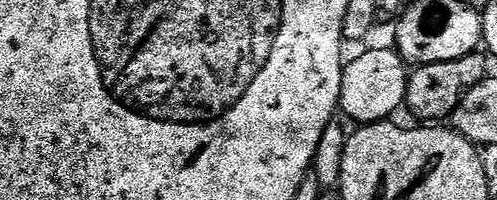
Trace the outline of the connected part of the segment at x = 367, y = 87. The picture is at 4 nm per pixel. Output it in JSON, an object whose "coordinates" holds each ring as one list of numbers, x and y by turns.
{"coordinates":[[374,47,342,68,342,102,341,114,355,119,355,124,381,123,389,120,390,115,406,102,406,85,408,82,408,64,397,50,386,47]]}

